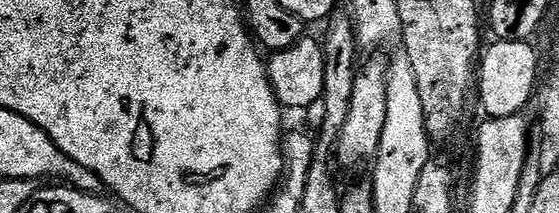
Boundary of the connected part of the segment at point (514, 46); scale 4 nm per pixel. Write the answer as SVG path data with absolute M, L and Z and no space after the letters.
M492 42L492 47L482 52L477 64L477 103L483 106L484 116L504 119L526 112L527 102L535 95L535 82L539 79L539 55L530 42Z

